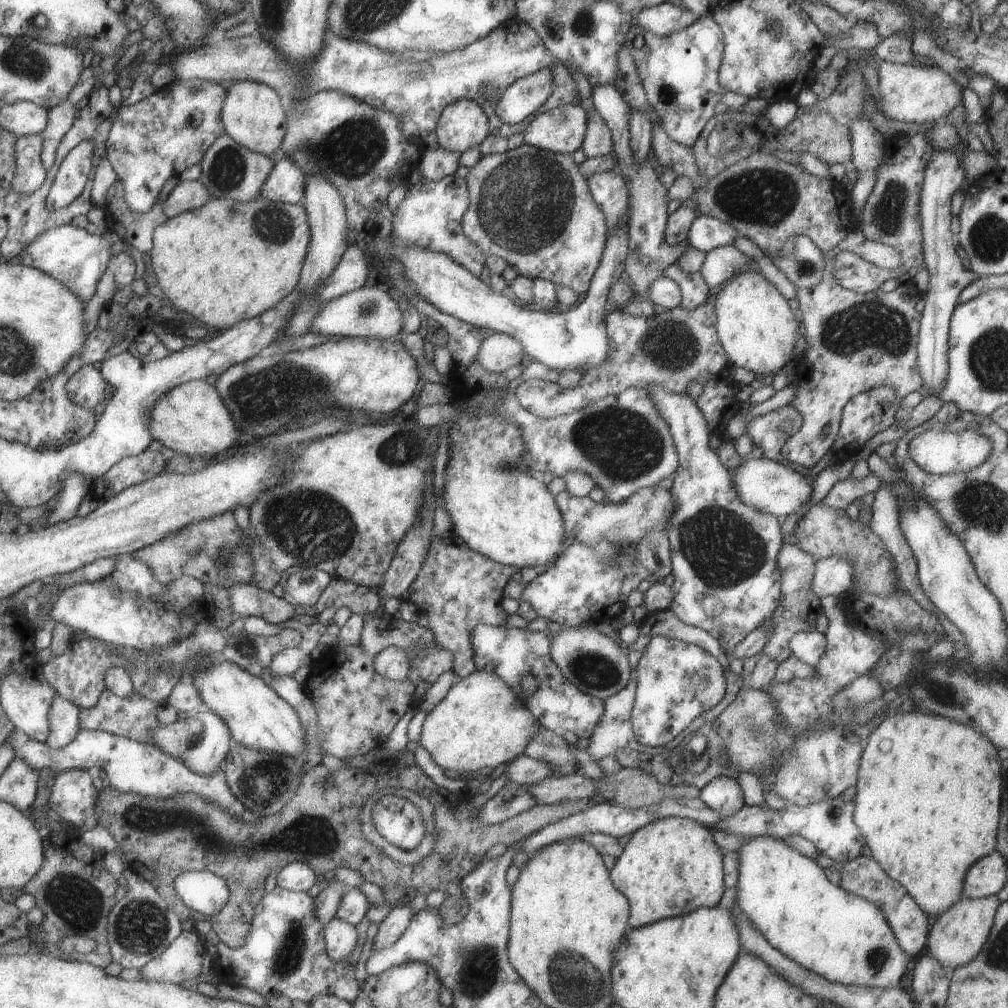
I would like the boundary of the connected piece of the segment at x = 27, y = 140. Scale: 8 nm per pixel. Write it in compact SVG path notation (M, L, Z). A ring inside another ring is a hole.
M39 133L16 137L14 142L16 171L11 179L10 192L29 194L43 184L46 170L40 161L42 142Z

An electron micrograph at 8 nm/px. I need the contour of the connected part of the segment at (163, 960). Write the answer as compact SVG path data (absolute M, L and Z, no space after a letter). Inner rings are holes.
M197 931L181 934L157 958L138 969L144 981L181 984L201 974L201 956L205 951L204 937Z

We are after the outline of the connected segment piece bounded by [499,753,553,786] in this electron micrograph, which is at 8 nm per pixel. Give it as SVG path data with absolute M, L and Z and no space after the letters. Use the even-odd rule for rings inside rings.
M523 753L511 759L507 766L502 766L499 771L503 771L507 782L511 781L516 785L525 786L553 775L550 766L546 762L536 761Z

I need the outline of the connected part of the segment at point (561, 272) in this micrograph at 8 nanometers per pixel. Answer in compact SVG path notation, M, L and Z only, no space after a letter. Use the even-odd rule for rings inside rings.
M524 142L503 153L483 155L466 176L468 207L460 218L465 238L487 256L499 256L528 279L545 279L554 285L568 286L581 297L602 255L605 239L603 211L590 195L586 178L578 171L572 155L553 154Z

